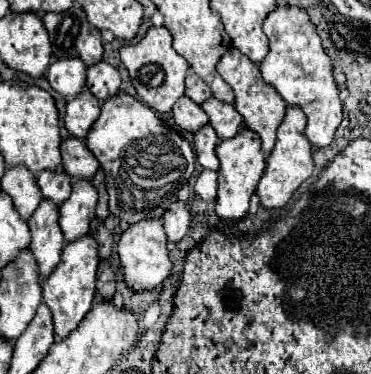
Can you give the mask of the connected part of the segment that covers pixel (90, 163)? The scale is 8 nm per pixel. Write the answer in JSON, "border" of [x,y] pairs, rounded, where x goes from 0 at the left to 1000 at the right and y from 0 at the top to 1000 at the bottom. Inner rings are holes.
{"border":[[[208,369],[170,374],[164,412],[170,412],[170,460],[197,481],[245,481],[267,455],[261,428],[251,428],[251,412],[229,401],[224,374]]]}

